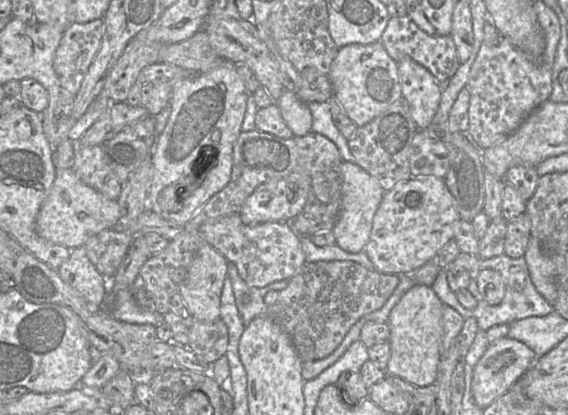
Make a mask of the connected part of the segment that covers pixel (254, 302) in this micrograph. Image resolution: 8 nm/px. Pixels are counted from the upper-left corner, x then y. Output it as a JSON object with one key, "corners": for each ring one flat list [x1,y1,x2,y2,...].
{"corners":[[228,263,228,277,235,294,235,302,243,322,249,322,257,316,268,316,263,298,269,291,280,291,287,287,288,281,277,281,266,287,257,288,247,285,239,276,236,266]]}

